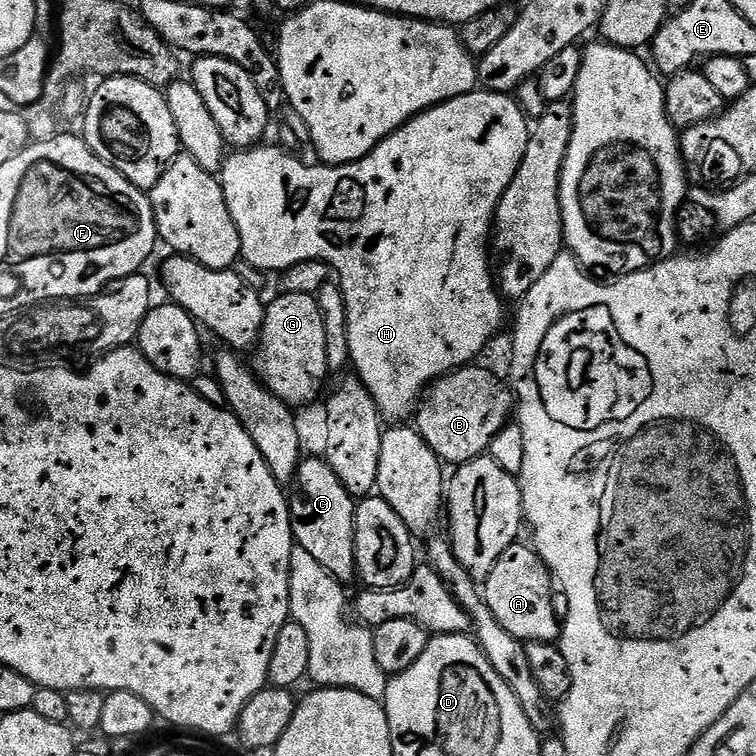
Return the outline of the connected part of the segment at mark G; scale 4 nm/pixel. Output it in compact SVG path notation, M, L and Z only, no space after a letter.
M298 293L278 296L264 310L264 325L254 345L254 371L283 404L308 404L320 391L325 391L324 379L330 375L326 362L326 330L322 330L322 314L318 310L315 296Z

